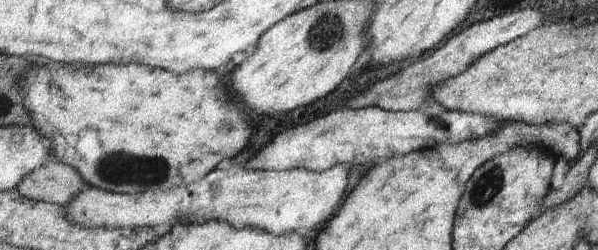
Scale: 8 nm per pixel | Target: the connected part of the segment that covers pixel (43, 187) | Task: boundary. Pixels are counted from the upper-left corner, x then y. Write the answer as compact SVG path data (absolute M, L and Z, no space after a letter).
M47 162L23 178L16 188L29 199L66 206L86 187L80 171L61 162Z

